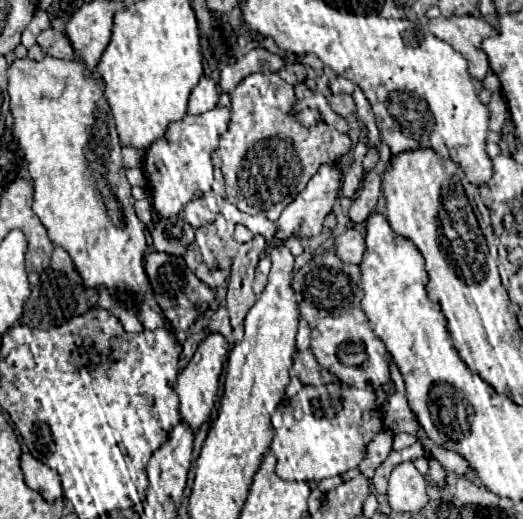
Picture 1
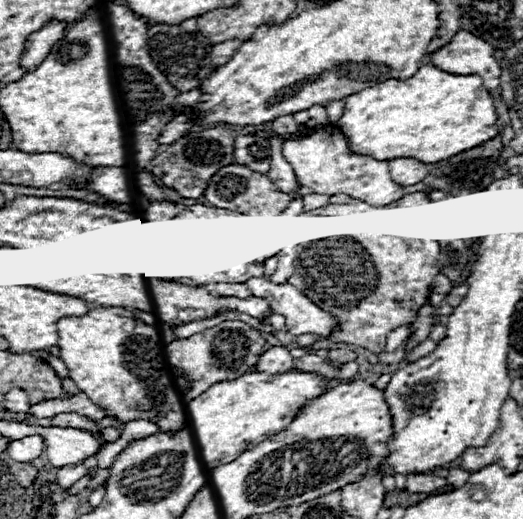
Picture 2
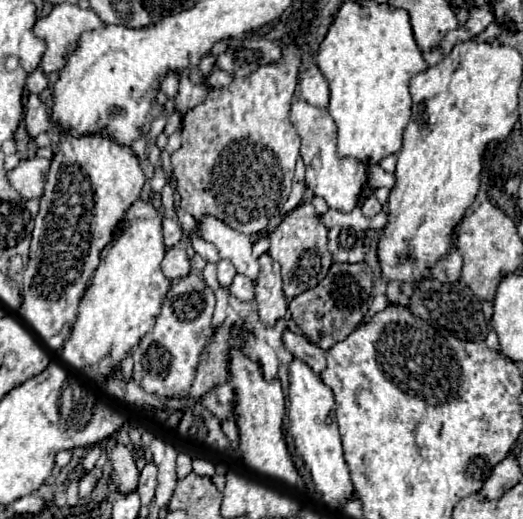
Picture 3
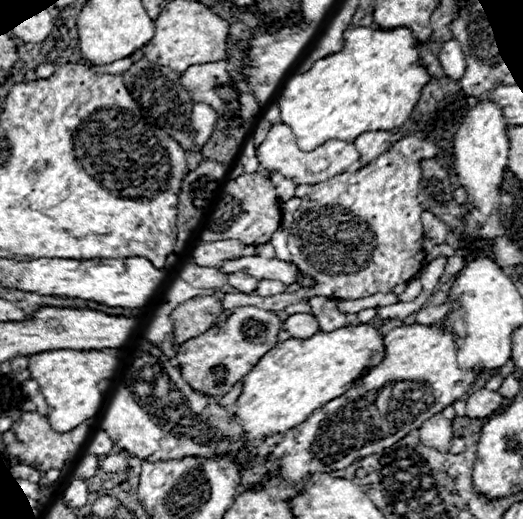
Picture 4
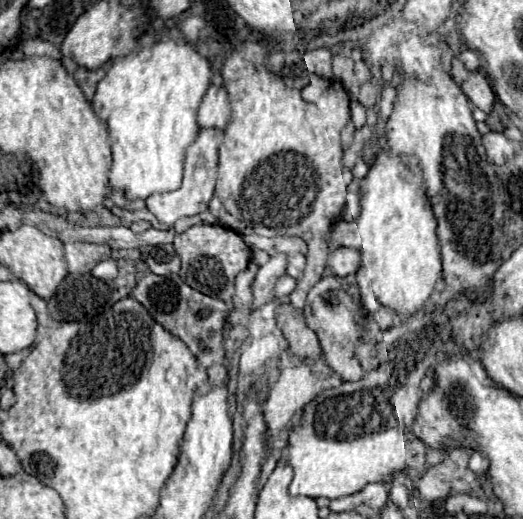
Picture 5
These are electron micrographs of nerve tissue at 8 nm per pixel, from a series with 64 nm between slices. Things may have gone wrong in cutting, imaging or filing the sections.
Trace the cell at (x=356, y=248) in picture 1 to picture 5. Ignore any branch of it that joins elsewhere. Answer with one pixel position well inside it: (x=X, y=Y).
(x=344, y=261)

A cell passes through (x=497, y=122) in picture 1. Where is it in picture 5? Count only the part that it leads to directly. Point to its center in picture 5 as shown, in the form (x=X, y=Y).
(x=480, y=92)

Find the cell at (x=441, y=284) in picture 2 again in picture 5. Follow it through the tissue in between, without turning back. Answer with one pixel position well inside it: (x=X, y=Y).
(x=320, y=63)

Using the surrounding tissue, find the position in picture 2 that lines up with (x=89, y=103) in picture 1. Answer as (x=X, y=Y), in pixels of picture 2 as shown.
(x=388, y=59)

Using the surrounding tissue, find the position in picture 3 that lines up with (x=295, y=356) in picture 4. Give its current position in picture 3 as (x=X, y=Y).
(x=151, y=280)

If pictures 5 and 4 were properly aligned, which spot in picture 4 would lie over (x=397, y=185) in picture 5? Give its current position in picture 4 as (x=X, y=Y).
(x=364, y=351)

